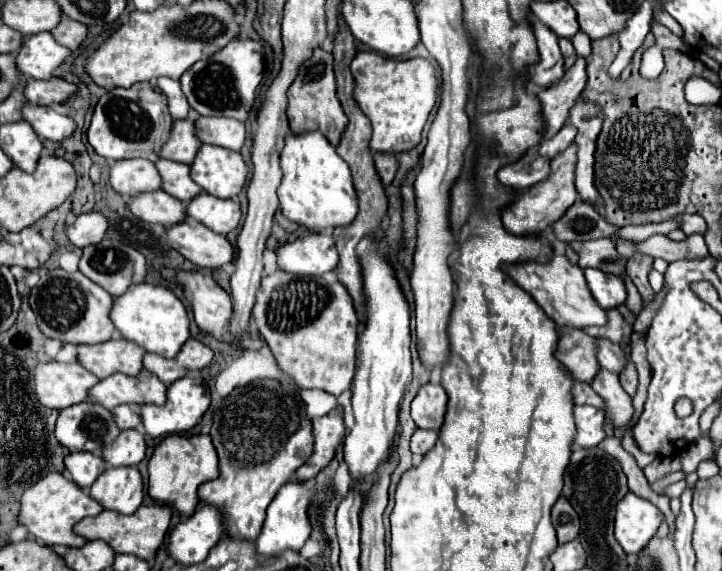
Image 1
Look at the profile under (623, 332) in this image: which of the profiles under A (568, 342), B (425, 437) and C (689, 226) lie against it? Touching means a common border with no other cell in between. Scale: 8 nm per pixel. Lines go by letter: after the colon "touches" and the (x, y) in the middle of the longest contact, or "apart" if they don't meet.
A: touches (589, 334)
B: apart
C: apart

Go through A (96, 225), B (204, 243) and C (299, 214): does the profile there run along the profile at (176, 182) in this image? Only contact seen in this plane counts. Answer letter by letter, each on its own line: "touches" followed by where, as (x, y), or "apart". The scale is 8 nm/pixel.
A: apart
B: apart
C: apart

